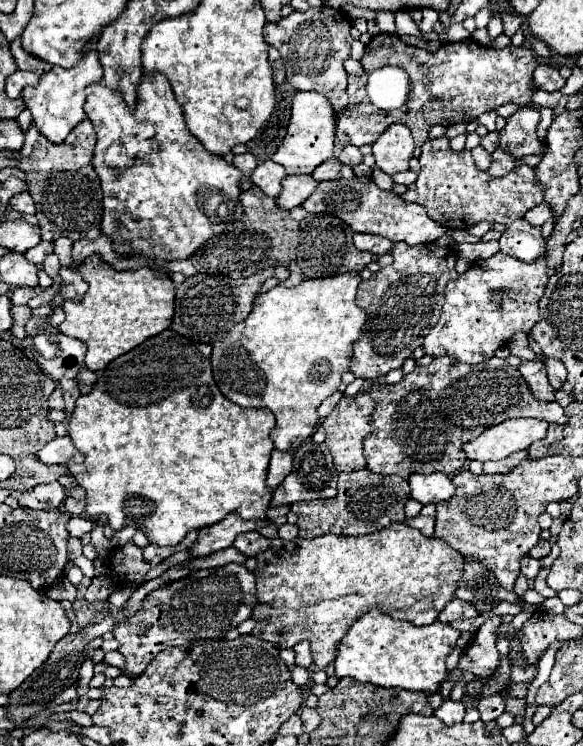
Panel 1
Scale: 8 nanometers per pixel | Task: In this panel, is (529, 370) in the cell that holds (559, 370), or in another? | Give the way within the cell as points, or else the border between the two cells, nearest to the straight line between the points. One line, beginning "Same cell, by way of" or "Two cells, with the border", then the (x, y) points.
Two cells, with the border (541, 357), (546, 368), (549, 384), (556, 391)

